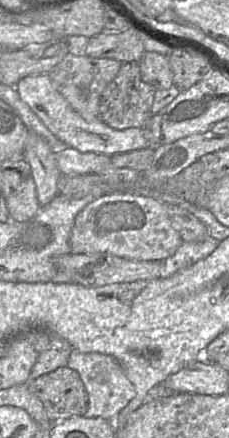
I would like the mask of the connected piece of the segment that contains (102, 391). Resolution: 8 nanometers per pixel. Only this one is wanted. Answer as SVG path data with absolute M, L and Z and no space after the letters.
M72 348L67 367L75 370L87 391L89 404L84 417L115 421L119 412L135 397L136 390L121 365L111 356L100 353L81 353Z

